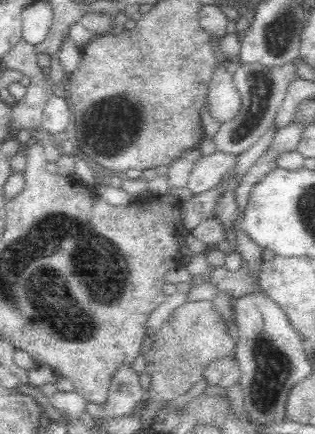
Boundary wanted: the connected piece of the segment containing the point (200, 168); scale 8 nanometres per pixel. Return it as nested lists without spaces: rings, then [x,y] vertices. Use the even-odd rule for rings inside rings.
[[[215,151],[213,154],[201,154],[194,162],[186,187],[192,195],[206,192],[216,187],[223,174],[234,164],[237,155]]]

